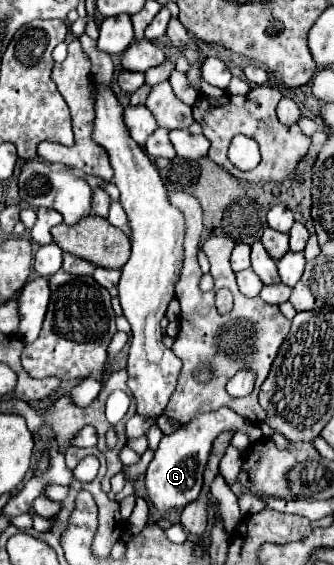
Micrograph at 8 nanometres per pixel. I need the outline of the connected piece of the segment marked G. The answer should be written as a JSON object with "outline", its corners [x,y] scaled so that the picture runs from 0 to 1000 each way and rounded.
{"outline":[[[671,719],[647,729],[587,736],[569,750],[539,754],[521,768],[491,772],[479,779],[479,789],[467,793],[467,804],[449,818],[449,825],[437,832],[437,846],[431,846],[443,881],[467,903],[497,906],[515,899],[551,899],[563,888],[581,888],[581,881],[593,881],[593,871],[605,867],[605,839],[611,839],[617,818],[629,807],[629,789],[665,761],[731,761],[749,772],[749,779],[784,775],[778,754],[749,750],[737,740],[707,733],[695,722]]]}

